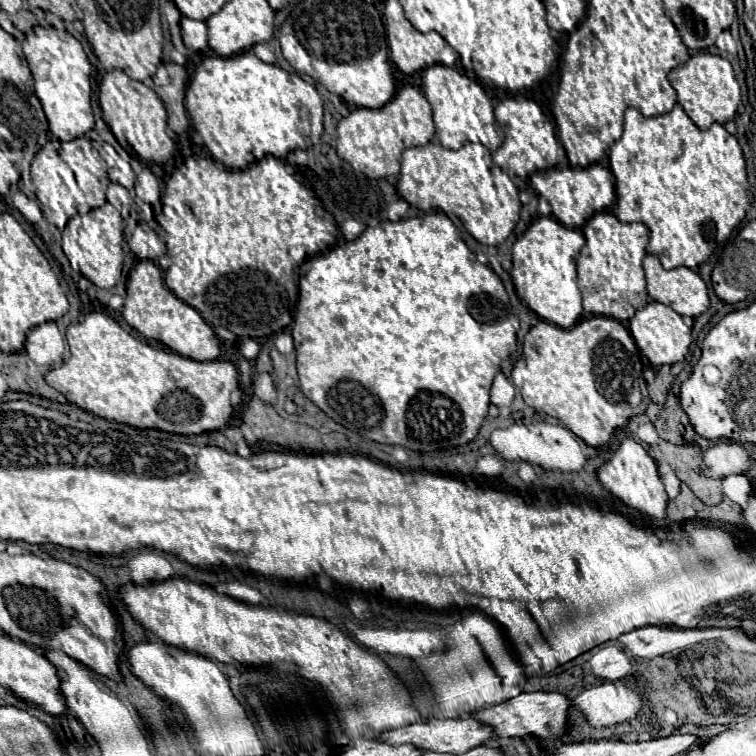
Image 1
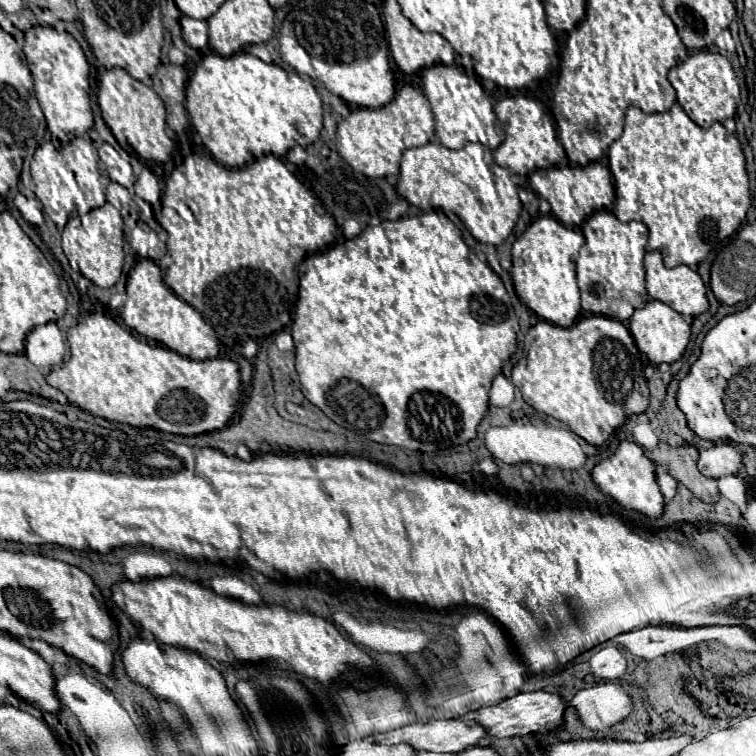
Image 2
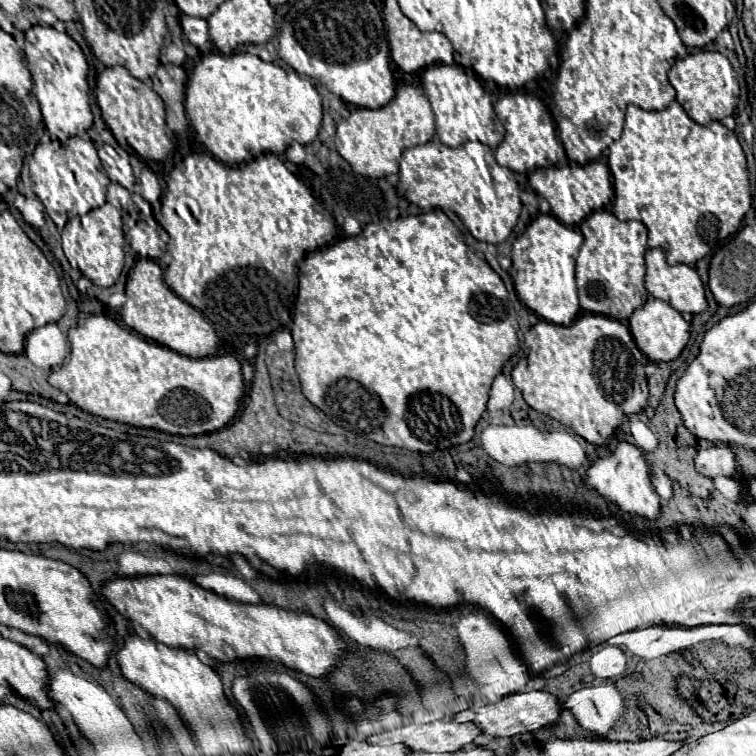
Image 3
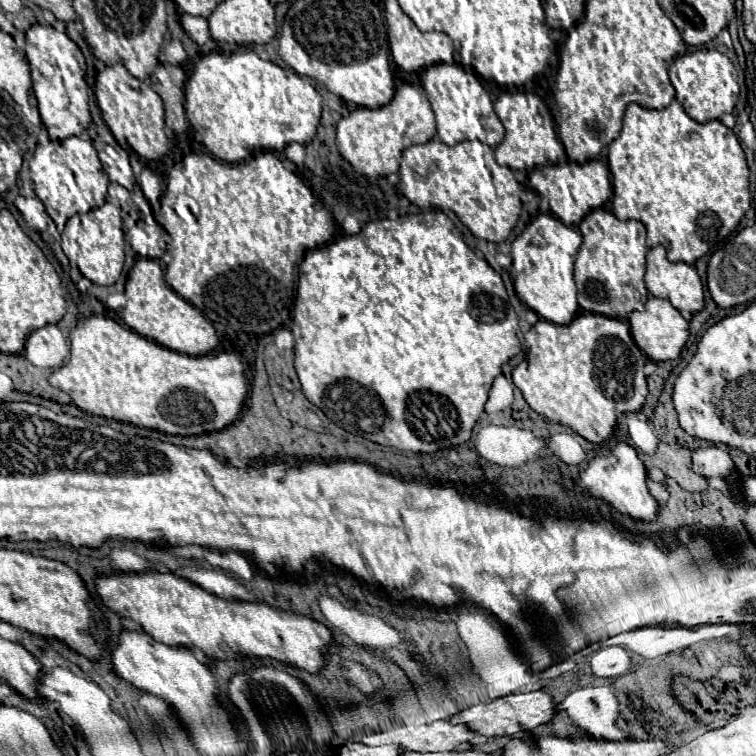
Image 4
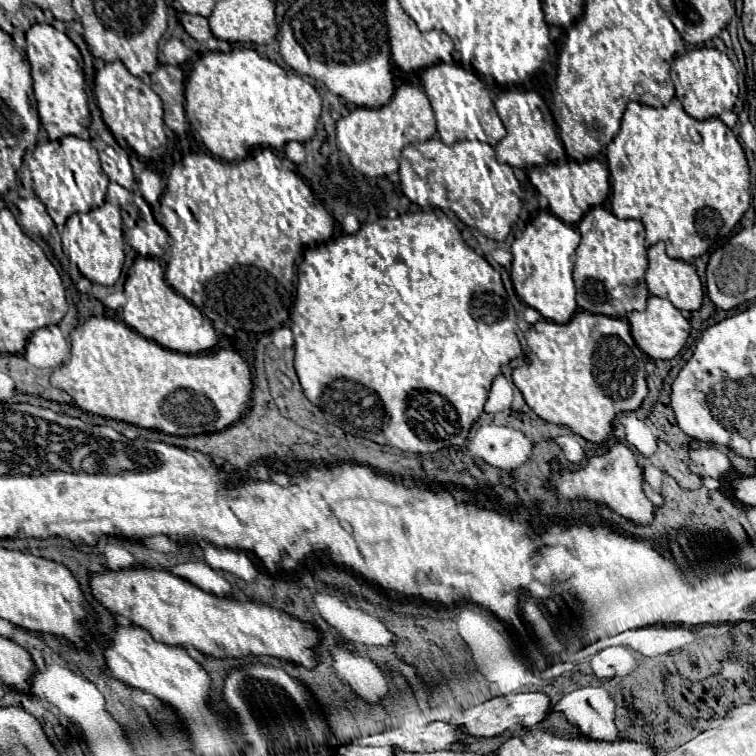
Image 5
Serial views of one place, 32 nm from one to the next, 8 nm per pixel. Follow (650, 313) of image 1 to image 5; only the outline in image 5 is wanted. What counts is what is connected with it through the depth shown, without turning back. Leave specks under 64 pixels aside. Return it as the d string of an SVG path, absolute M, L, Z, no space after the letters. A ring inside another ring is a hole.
M658 296L648 298L646 310L628 314L628 322L630 322L632 338L636 340L640 350L644 350L654 360L676 358L678 352L682 350L682 346L686 344L688 334L690 334L690 322L682 316L682 312L678 308L674 308L670 300L664 300L664 298L658 298Z

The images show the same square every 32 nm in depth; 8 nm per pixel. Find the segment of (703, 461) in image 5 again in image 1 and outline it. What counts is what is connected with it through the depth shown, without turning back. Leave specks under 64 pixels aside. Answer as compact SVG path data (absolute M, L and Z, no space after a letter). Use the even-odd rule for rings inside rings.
M718 442L704 452L704 472L710 478L726 478L728 474L744 474L752 468L750 450L740 442Z

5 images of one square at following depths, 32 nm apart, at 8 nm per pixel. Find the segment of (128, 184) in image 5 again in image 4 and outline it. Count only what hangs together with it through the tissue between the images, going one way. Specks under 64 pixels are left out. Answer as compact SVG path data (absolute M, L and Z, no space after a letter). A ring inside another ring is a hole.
M109 145L98 152L98 156L110 182L116 182L132 192L135 178L129 158L122 157Z

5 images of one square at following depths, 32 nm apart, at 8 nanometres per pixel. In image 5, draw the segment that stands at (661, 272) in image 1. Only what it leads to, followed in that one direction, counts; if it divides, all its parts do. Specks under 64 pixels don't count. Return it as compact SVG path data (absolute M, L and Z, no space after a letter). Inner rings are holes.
M662 242L648 248L646 286L650 294L670 300L678 310L696 312L702 308L704 290L696 268L688 262L668 258Z

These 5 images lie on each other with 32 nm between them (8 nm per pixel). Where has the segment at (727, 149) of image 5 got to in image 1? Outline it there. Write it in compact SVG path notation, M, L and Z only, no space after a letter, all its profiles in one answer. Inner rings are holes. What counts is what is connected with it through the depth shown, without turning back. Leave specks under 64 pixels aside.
M678 104L672 112L654 118L644 118L638 110L628 108L624 114L624 134L610 148L610 170L616 178L616 218L620 222L640 222L650 228L646 250L654 254L666 270L686 266L698 272L712 252L740 226L746 214L748 178L738 140L720 124L698 130Z

